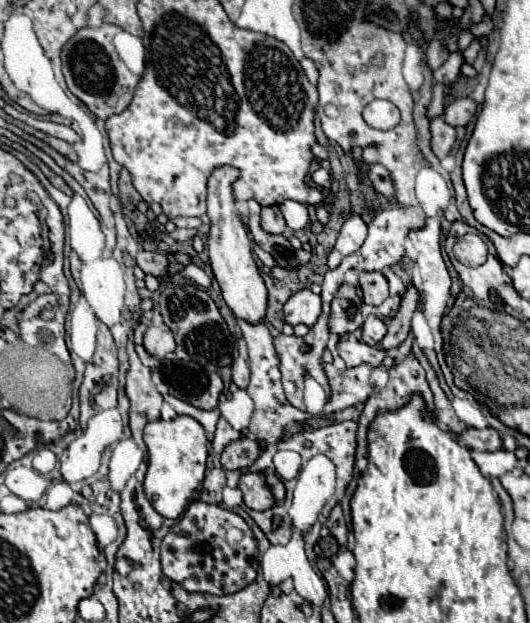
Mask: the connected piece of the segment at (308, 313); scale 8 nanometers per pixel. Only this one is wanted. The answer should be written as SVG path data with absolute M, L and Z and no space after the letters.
M310 288L292 294L284 304L284 320L292 326L296 324L314 326L318 316L320 316L320 296L314 294Z

